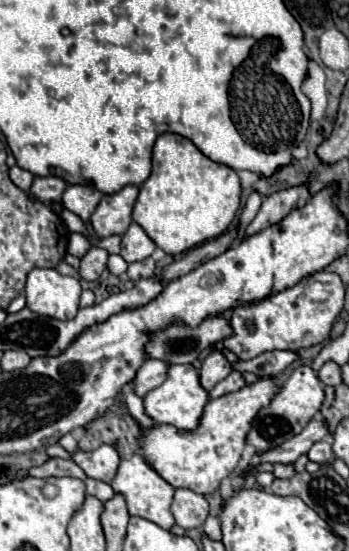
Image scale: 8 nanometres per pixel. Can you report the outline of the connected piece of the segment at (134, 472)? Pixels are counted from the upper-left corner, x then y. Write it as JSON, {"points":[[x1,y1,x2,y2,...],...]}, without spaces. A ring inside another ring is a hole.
{"points":[[134,454,134,458,124,458,118,466,116,478,112,480,112,488,120,494,124,494,130,516,146,518,154,524,158,524,164,530,170,530,174,526,174,516,170,512,170,504,174,498,174,488,144,460,144,456]]}

